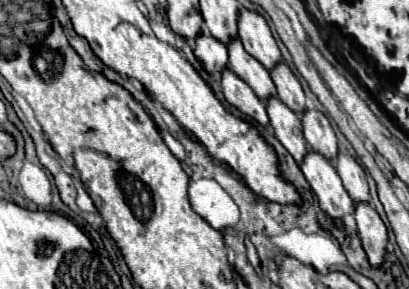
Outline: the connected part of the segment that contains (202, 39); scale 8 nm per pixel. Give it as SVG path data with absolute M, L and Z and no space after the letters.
M201 33L195 39L195 57L203 63L205 71L211 73L219 73L227 67L227 47L207 33Z

